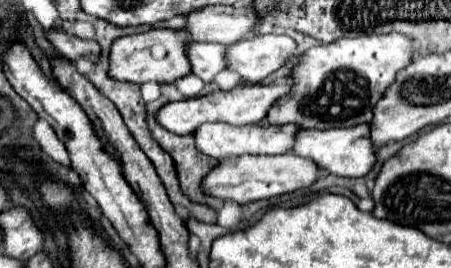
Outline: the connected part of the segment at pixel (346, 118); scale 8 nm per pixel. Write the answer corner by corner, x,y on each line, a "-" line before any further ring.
374,33
352,39
344,37
328,45
312,47
302,55
300,65
292,71
294,85
290,95
286,95
286,99
278,99
262,125
296,123
302,129
330,129
370,123
376,103
394,83
398,71
410,65
414,55
416,43
402,33

